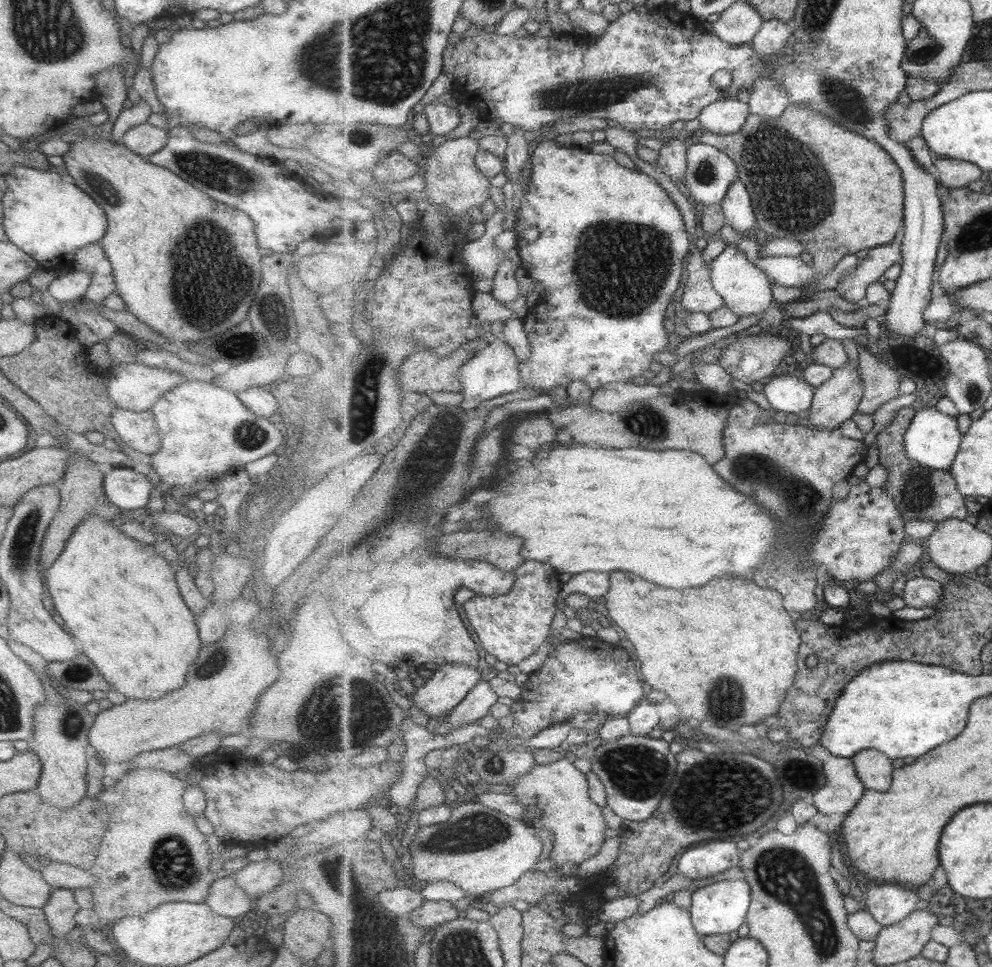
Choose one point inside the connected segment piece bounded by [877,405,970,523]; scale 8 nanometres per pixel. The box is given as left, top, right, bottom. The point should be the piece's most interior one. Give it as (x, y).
(922, 493)

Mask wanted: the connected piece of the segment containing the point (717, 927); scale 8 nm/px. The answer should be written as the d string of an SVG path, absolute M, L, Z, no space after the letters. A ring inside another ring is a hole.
M730 879L714 882L693 893L692 912L694 925L704 937L738 932L747 923L753 903L753 888L745 879Z

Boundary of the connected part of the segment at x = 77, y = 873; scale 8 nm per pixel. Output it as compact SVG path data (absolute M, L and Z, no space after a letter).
M58 861L43 865L40 871L44 880L54 889L90 888L96 883L96 876L88 870Z

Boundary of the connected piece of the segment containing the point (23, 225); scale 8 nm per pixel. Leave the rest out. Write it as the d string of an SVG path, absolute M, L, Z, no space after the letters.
M19 166L3 174L6 180L4 192L3 226L9 241L21 248L39 263L46 261L72 261L75 254L84 246L102 240L108 228L107 215L81 188L62 173Z

